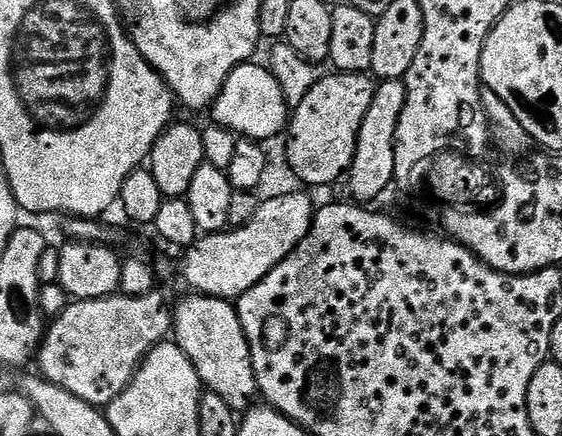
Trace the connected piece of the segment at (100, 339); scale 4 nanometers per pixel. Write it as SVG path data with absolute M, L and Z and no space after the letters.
M154 289L154 291L146 295L122 295L118 293L116 295L108 295L106 299L79 299L70 302L64 313L56 316L56 318L48 324L45 332L45 340L41 342L41 350L38 351L35 356L35 363L41 366L41 368L39 368L40 374L44 376L44 378L51 380L55 385L61 386L69 393L73 393L76 397L82 398L83 401L89 402L92 406L100 409L108 408L109 403L115 401L115 397L119 397L119 393L123 393L123 389L127 389L127 385L135 377L139 365L147 357L149 350L151 350L156 343L166 342L167 336L173 329L173 309L174 304L171 302L171 299L169 303L168 297L161 292L161 289Z

